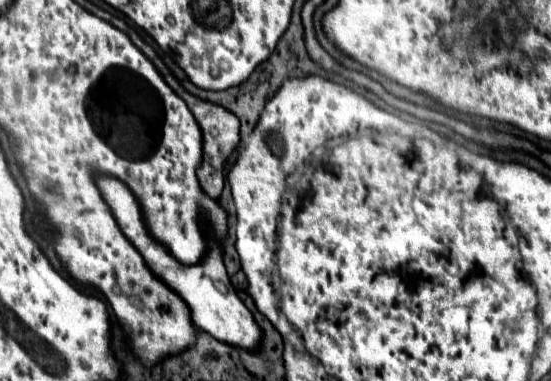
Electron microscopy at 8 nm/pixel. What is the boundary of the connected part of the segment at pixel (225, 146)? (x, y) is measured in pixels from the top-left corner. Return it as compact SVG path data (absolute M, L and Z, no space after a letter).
M175 83L175 93L181 99L189 101L187 107L193 113L195 121L199 123L199 127L201 127L201 133L203 133L203 163L197 169L197 179L199 179L199 185L201 185L203 193L207 193L211 199L217 199L221 195L221 191L223 191L223 163L225 163L227 155L239 143L239 119L233 113L229 113L227 109L219 107L219 105L203 103L199 99L195 99L195 103L191 103L193 99L187 95L187 91L179 83Z

